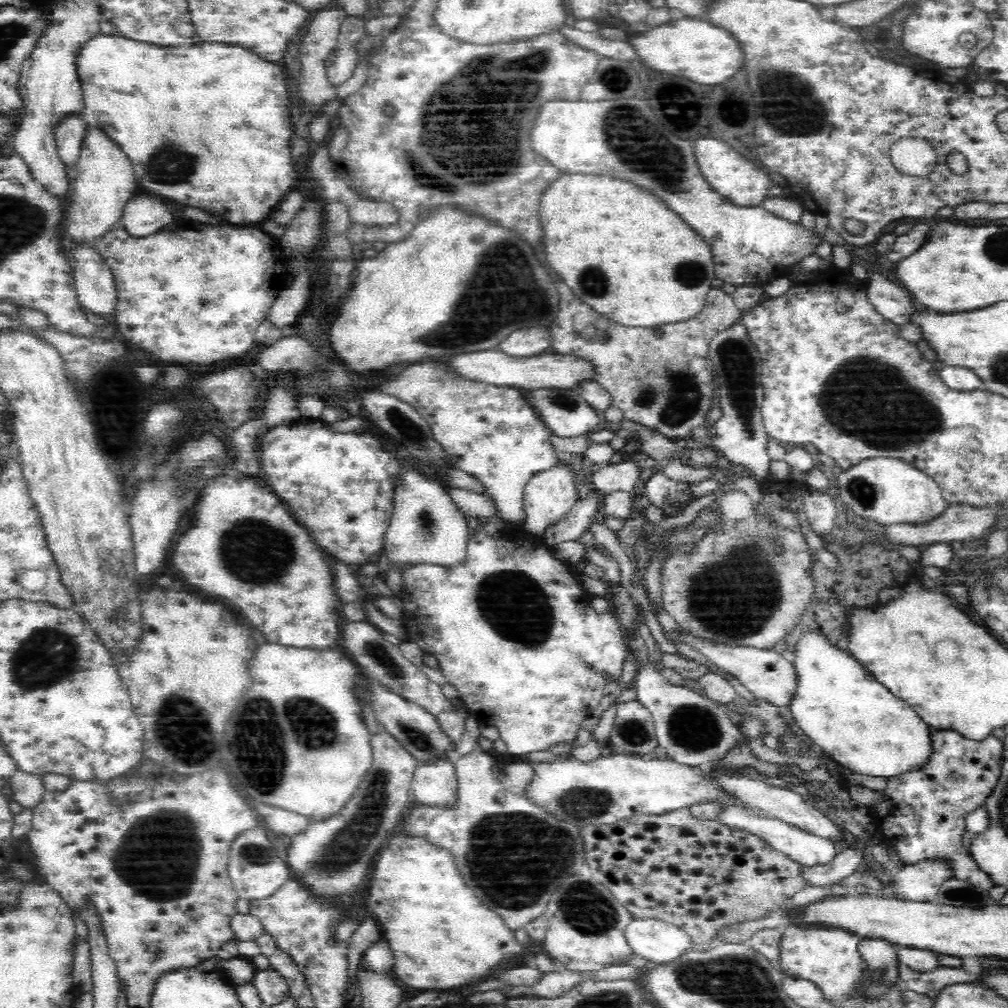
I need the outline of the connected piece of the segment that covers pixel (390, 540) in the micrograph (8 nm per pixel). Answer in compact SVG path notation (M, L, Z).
M404 466L404 476L396 486L393 512L386 533L386 550L392 564L398 568L412 568L418 564L452 568L467 560L467 544L471 538L468 522L459 506L447 494L447 486L440 480L422 475L416 468Z

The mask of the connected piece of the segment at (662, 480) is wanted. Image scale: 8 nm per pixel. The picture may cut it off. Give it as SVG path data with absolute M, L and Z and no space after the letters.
M658 471L645 483L646 496L651 505L660 507L666 517L676 516L691 502L698 499L690 491L690 484L676 481Z

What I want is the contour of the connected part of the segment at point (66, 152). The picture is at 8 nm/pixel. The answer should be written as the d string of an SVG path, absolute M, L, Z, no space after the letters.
M72 114L56 126L55 143L57 155L66 166L74 167L80 159L81 142L87 129L82 114Z

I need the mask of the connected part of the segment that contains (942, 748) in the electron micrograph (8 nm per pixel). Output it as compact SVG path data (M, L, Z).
M954 729L933 730L931 739L934 753L926 766L902 776L888 777L887 787L882 792L886 800L874 804L874 808L869 806L870 816L882 822L881 830L877 831L881 844L893 850L904 865L947 858L953 862L958 880L980 885L988 891L996 884L977 866L968 850L964 850L962 834L966 816L986 804L999 782L1005 742L994 735L981 741L972 740Z

